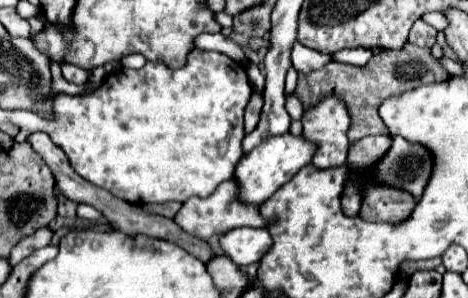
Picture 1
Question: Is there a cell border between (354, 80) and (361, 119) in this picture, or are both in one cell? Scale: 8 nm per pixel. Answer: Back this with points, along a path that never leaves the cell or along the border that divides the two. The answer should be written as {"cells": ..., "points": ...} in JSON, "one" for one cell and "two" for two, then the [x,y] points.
{"cells":"one","points":[[350,100]]}

